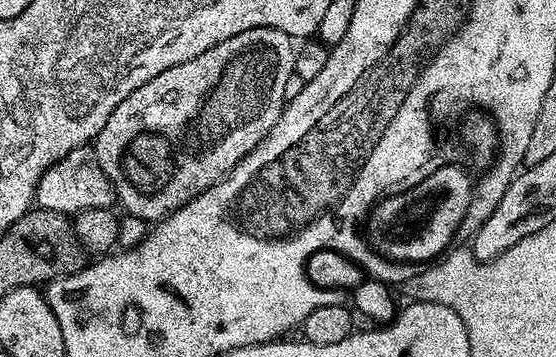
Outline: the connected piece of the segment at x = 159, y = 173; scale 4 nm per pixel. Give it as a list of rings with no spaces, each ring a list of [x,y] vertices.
[[[274,28],[243,30],[243,34],[235,34],[231,38],[227,38],[227,42],[219,42],[215,46],[211,46],[211,50],[203,50],[203,54],[199,54],[195,58],[191,58],[187,62],[179,62],[179,66],[171,66],[167,70],[163,70],[163,74],[155,74],[155,78],[151,78],[151,82],[139,86],[139,90],[135,90],[123,102],[119,102],[119,106],[115,106],[111,118],[107,118],[103,130],[97,135],[95,151],[99,166],[103,166],[103,174],[107,174],[107,178],[111,178],[113,189],[117,191],[117,200],[125,207],[124,211],[128,215],[150,222],[164,220],[166,216],[170,216],[175,210],[179,210],[184,204],[191,202],[196,196],[218,184],[224,176],[229,175],[232,168],[248,152],[255,150],[255,146],[259,146],[259,142],[265,140],[266,134],[275,126],[275,122],[279,122],[281,112],[287,103],[283,90],[286,87],[287,78],[294,72],[295,47],[293,48],[293,44],[294,41],[290,36]]]

